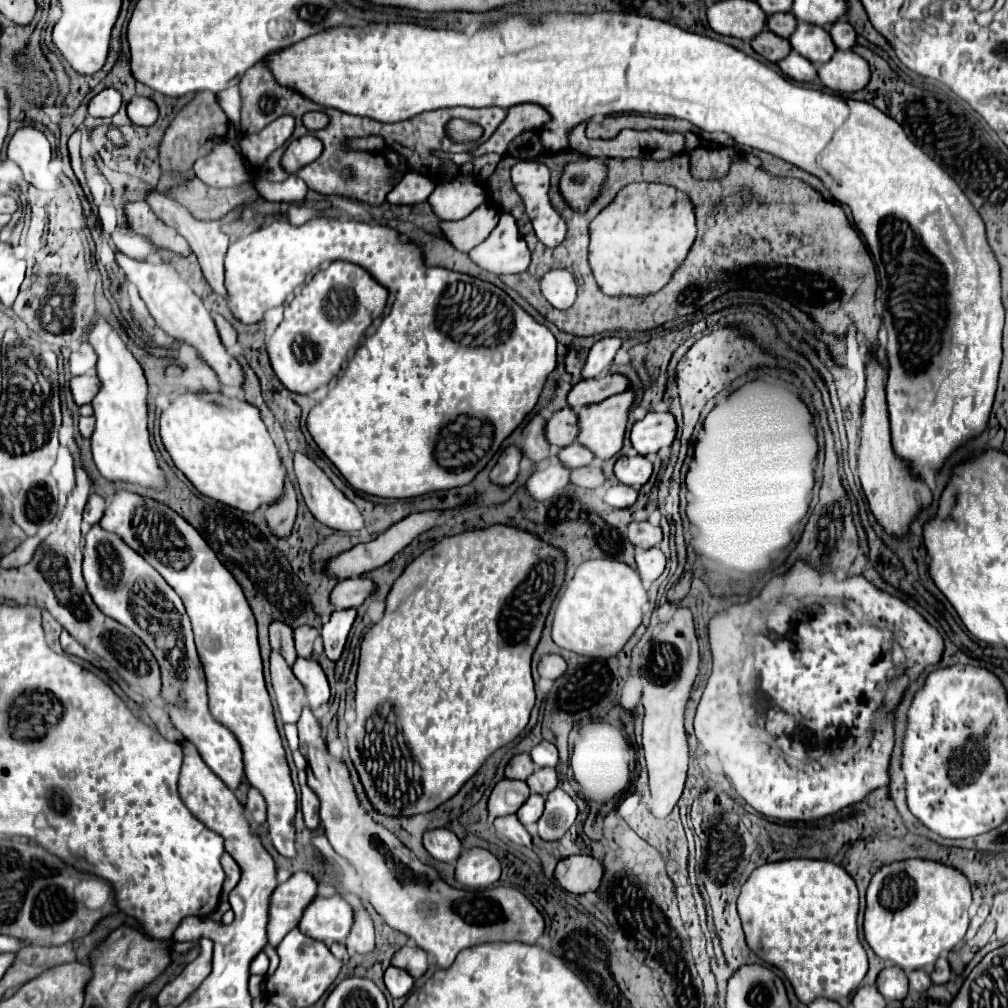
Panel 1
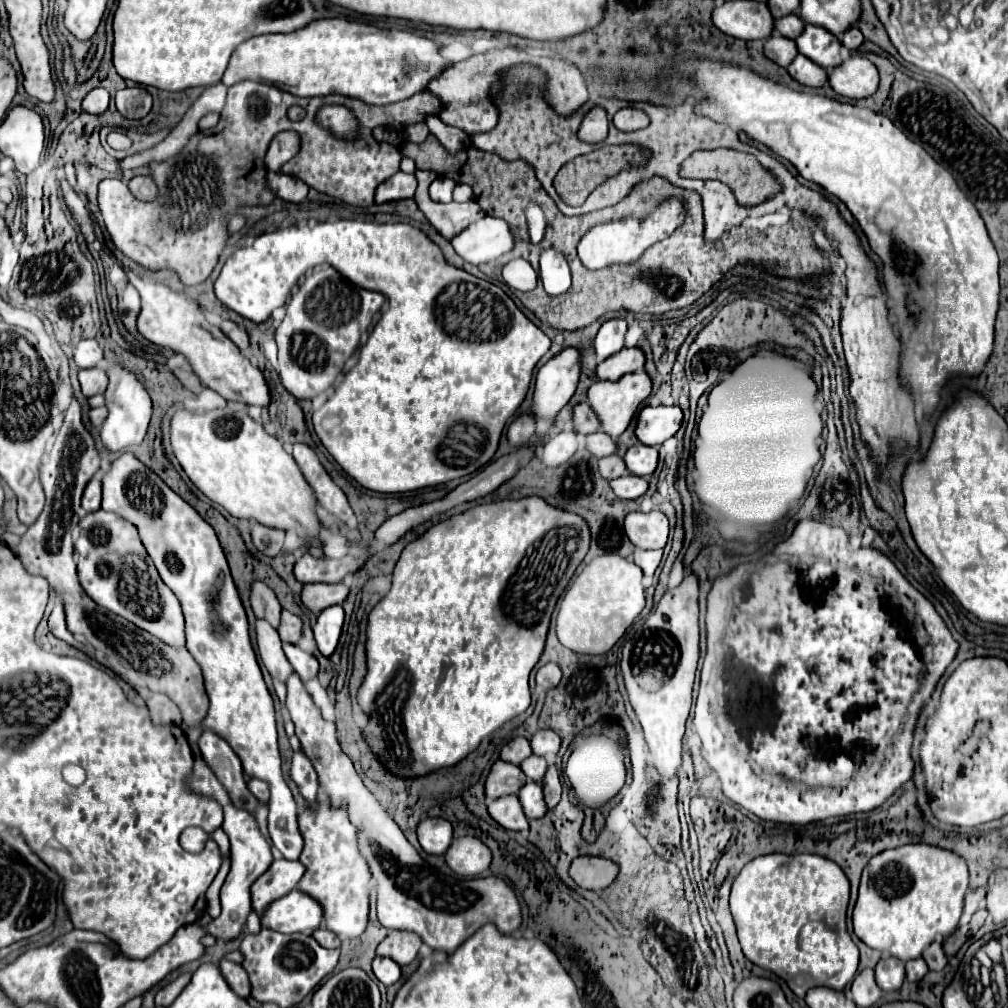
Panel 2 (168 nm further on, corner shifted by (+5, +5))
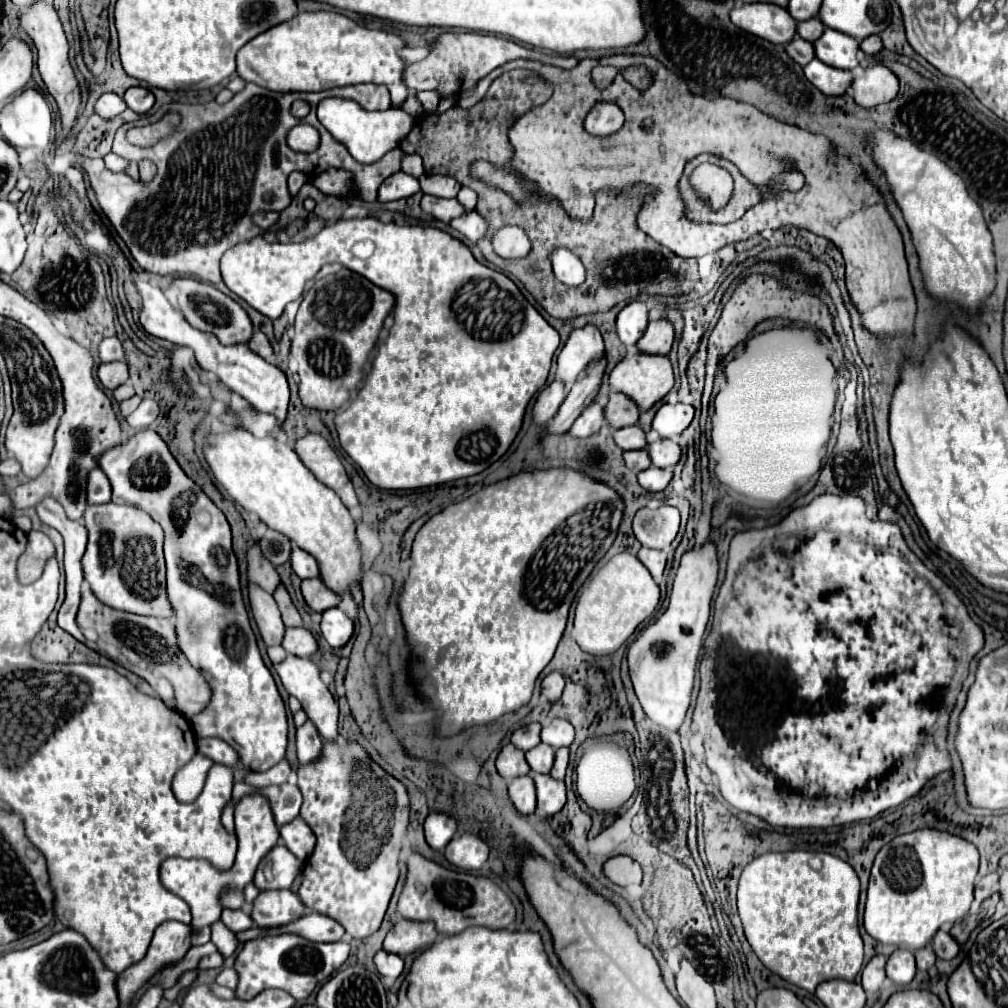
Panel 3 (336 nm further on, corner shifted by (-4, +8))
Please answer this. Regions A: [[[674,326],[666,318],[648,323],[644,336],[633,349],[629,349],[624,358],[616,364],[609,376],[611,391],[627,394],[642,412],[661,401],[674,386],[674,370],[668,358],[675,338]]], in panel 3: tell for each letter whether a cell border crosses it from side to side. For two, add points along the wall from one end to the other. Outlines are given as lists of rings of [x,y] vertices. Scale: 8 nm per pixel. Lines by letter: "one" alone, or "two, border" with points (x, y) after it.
A: two, border (634, 348), (641, 352), (666, 355)

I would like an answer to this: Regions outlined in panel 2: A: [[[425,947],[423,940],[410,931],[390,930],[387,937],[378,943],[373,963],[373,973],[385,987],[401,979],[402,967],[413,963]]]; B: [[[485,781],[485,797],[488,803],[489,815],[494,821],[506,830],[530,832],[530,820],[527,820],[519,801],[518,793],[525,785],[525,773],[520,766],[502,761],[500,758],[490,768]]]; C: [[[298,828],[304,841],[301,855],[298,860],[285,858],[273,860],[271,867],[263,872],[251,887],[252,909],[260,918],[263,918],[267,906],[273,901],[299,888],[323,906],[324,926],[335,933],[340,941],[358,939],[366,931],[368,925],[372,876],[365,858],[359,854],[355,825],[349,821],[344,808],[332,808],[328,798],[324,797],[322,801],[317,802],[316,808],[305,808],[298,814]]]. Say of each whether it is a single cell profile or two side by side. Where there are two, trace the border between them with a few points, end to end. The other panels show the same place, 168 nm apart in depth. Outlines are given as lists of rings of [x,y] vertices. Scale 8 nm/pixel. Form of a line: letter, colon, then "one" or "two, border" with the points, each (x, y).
A: two, border (376, 956), (387, 956), (401, 967)
B: two, border (515, 794), (498, 796), (487, 802)
C: two, border (298, 859), (305, 868), (305, 872), (298, 881), (298, 887)

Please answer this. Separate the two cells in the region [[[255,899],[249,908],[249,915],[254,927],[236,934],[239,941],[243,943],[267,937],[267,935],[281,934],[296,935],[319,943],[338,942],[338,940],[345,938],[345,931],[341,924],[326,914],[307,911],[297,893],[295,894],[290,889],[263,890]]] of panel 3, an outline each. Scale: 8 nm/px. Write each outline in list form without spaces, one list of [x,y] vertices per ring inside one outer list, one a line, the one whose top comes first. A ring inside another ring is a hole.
[[[290,889],[263,890],[249,908],[253,925],[260,929],[277,929],[299,921],[307,912],[297,893]]]
[[[313,911],[305,912],[299,921],[293,922],[291,925],[280,926],[277,929],[260,929],[260,927],[254,926],[245,932],[237,933],[236,936],[239,941],[245,943],[252,939],[267,937],[267,935],[281,934],[296,935],[319,943],[338,942],[345,938],[345,931],[341,924],[326,914]]]

